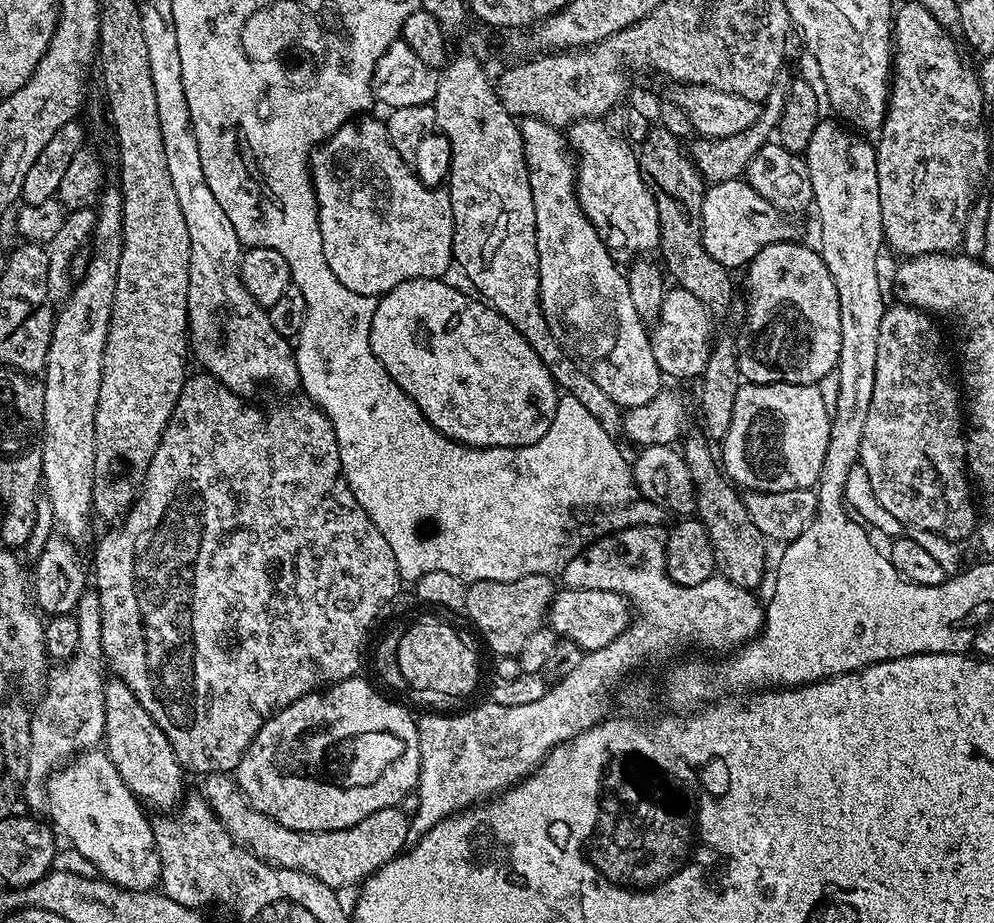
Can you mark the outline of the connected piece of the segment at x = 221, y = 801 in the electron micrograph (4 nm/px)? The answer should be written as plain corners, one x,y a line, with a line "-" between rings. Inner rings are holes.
212,770
203,780
204,796
221,821
216,820
224,828
228,827
232,836
237,835
250,842
253,857
269,860
277,869
300,869
306,875
321,880
335,890
342,890
347,884
359,885
377,869
388,864
405,849
406,840
412,832
409,815
405,815
398,806
376,810
374,814
367,815
362,822
342,830
295,832
249,806
244,793
240,791
231,775

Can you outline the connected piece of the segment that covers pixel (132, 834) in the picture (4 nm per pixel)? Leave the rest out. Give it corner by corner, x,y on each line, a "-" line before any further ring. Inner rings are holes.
84,750
80,754
80,768
68,768
64,776
56,776
56,780
52,780
51,823
60,827
61,834
76,847
77,854
89,860
110,883
120,888
151,889
158,880
160,859
153,847
149,817
141,801
124,785
118,769
106,769
103,763
95,759
93,751

